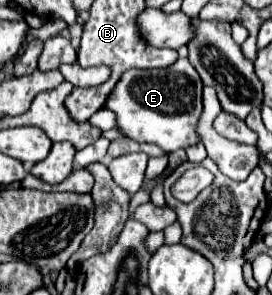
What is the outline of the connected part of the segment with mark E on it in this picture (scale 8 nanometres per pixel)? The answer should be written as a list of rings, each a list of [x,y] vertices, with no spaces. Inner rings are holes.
[[[179,59],[165,69],[125,71],[103,107],[117,115],[117,129],[125,137],[137,143],[153,143],[163,151],[173,153],[199,141],[195,125],[201,115],[201,89],[203,83],[199,73],[187,59]]]

